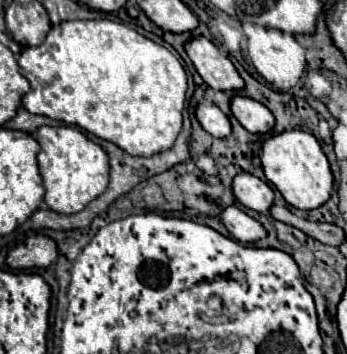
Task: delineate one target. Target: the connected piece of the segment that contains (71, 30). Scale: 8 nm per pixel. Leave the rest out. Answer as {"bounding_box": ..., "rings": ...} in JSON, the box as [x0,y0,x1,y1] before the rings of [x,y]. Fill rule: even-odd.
{"bounding_box":[18,20,186,156],"rings":[[[70,20],[52,26],[40,46],[24,48],[18,66],[32,90],[24,96],[30,114],[48,116],[68,126],[78,126],[102,140],[114,142],[130,156],[150,156],[170,150],[182,130],[182,110],[186,102],[186,72],[176,56],[164,46],[114,20]]]}

